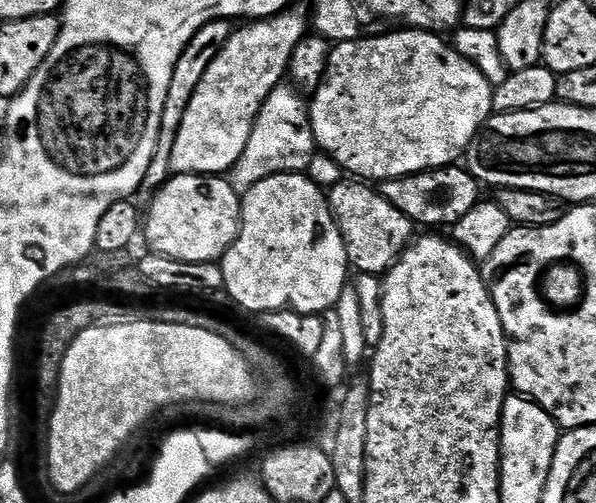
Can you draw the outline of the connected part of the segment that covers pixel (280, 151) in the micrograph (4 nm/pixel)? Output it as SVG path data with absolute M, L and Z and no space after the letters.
M282 86L269 93L269 97L261 103L247 144L234 170L246 184L252 184L275 168L287 165L284 163L304 157L312 148L314 150L315 146L307 101L292 96L291 92Z

